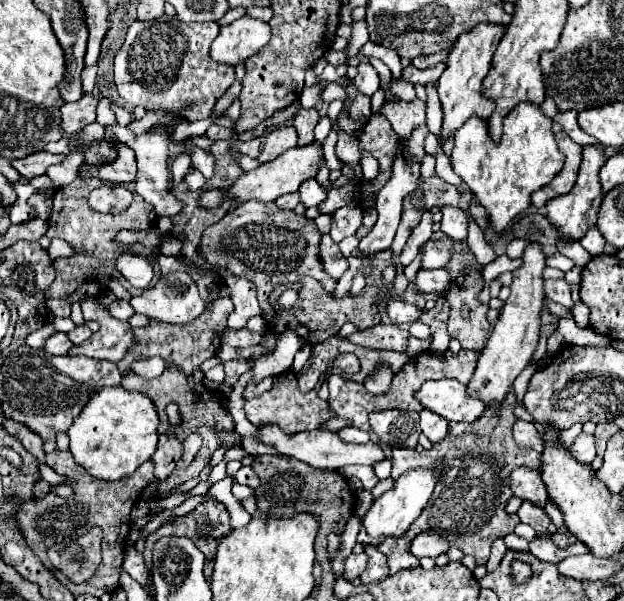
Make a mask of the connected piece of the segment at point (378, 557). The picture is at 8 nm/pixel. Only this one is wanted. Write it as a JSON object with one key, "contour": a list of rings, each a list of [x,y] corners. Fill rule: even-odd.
{"contour":[[[368,546],[366,554],[370,556],[370,562],[368,562],[368,568],[364,570],[364,576],[360,576],[362,584],[374,584],[374,582],[380,582],[380,580],[388,578],[390,572],[388,572],[386,556],[382,552],[378,552],[376,546]]]}

